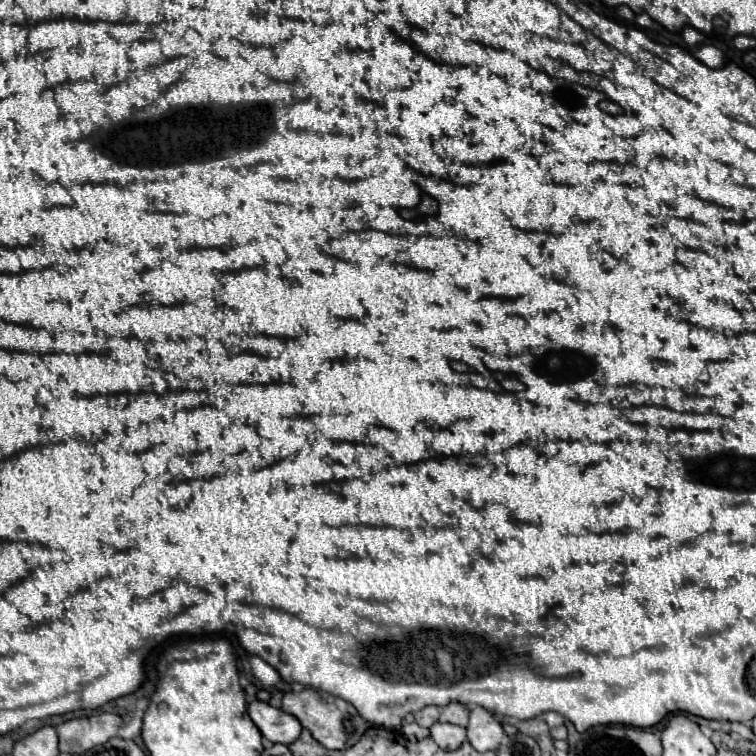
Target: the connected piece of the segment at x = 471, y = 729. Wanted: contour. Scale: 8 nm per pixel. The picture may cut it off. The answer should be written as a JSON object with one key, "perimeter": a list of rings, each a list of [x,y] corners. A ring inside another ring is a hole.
{"perimeter":[[[478,705],[470,709],[470,721],[466,729],[468,729],[468,741],[476,751],[496,751],[502,743],[502,735],[506,739],[506,733],[502,725],[494,719],[494,715]]]}

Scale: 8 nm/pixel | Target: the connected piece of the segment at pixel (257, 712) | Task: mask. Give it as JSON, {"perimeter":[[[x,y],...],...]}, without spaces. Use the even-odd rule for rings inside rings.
{"perimeter":[[[252,701],[248,705],[248,715],[258,725],[260,733],[272,743],[290,745],[300,737],[302,723],[294,715],[288,715],[286,711],[272,707],[270,703]]]}

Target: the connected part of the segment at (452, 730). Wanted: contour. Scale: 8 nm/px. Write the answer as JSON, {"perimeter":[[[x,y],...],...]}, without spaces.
{"perimeter":[[[434,723],[430,735],[442,749],[458,749],[466,741],[466,729],[452,723]]]}

